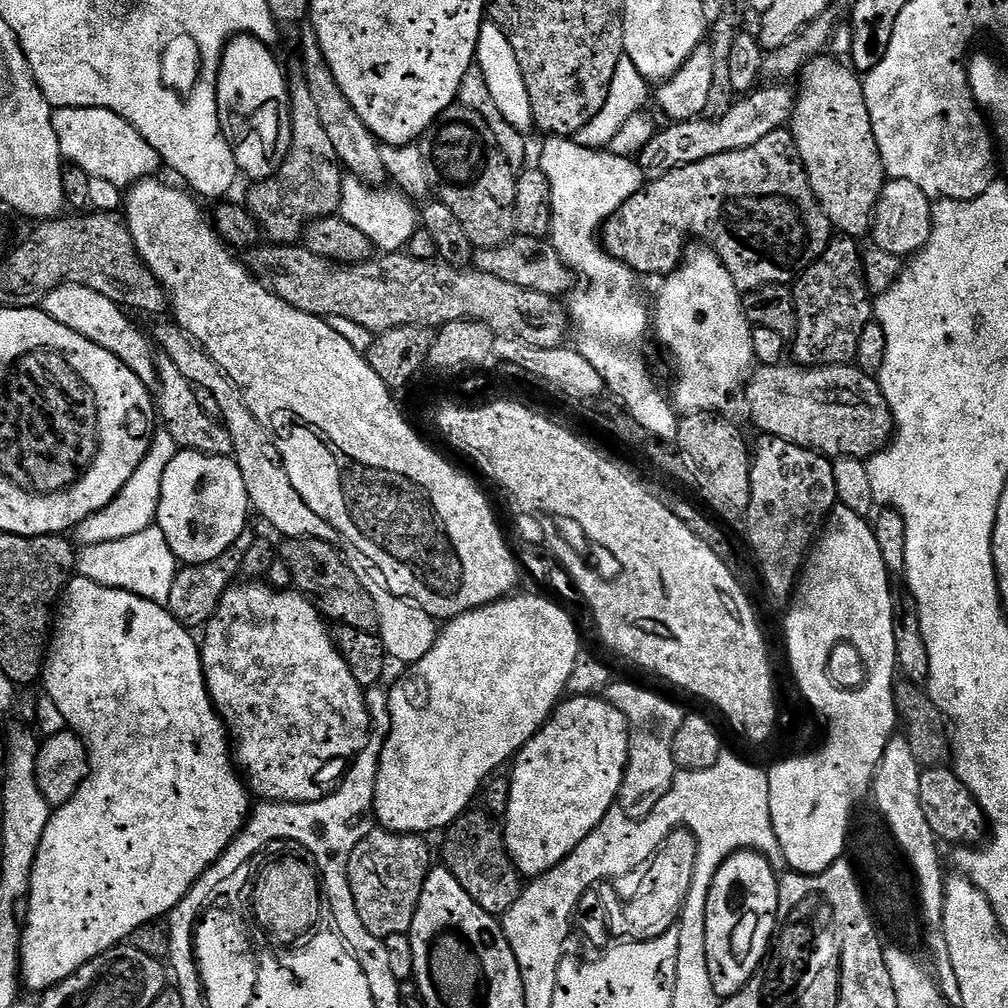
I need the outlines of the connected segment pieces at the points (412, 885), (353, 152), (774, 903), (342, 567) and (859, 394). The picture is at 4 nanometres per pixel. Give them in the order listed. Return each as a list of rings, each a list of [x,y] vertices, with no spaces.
[[[373,830],[354,846],[348,863],[350,890],[354,894],[354,906],[358,906],[358,914],[370,934],[387,938],[407,934],[412,928],[422,886],[434,867],[432,852],[424,840],[427,839],[420,834]]]
[[[304,26],[300,32],[300,56],[302,58],[301,73],[313,95],[313,101],[317,104],[318,118],[333,143],[336,158],[343,169],[363,181],[369,186],[380,186],[387,181],[385,166],[382,163],[381,145],[368,127],[362,122],[357,111],[350,106],[349,100],[342,93],[341,87],[334,79],[333,71],[322,54],[321,44],[317,40],[317,34],[310,26]]]
[[[736,852],[726,858],[722,866],[718,866],[718,874],[714,874],[714,882],[710,886],[706,902],[706,966],[710,966],[710,982],[714,982],[717,996],[727,998],[738,994],[738,990],[748,985],[750,978],[767,956],[776,930],[779,889],[778,873],[761,852]]]
[[[307,537],[285,539],[282,543],[278,554],[292,572],[295,589],[319,608],[321,616],[329,621],[336,620],[337,625],[354,626],[363,632],[376,632],[379,629],[374,598],[370,598],[362,582],[353,574],[352,568],[344,562],[337,545]]]
[[[792,362],[774,366],[761,364],[755,369],[747,388],[748,414],[761,428],[759,431],[763,435],[789,440],[791,444],[813,449],[829,458],[873,456],[875,452],[885,447],[894,435],[892,411],[880,392],[879,379],[875,376],[867,376],[861,368],[852,364],[819,366],[797,366]]]

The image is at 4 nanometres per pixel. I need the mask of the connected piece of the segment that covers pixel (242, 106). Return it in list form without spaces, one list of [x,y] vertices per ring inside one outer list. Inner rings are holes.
[[[233,36],[220,59],[216,101],[220,107],[220,125],[226,142],[236,159],[236,167],[249,176],[249,181],[268,180],[282,166],[292,141],[292,106],[288,103],[289,77],[284,77],[273,49],[253,36]]]

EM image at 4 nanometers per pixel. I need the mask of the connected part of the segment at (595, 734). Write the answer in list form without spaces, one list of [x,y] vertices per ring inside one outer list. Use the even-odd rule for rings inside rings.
[[[596,694],[574,696],[557,704],[547,722],[516,753],[510,768],[510,806],[502,817],[502,827],[508,856],[521,877],[545,876],[575,850],[578,842],[582,842],[617,803],[627,769],[628,720],[607,698]]]

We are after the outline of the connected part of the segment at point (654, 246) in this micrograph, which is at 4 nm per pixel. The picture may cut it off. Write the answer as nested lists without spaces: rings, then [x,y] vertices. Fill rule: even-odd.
[[[788,130],[766,134],[762,142],[754,142],[754,146],[746,146],[746,150],[714,154],[714,158],[702,158],[702,162],[675,168],[670,174],[645,185],[602,229],[604,251],[641,277],[663,278],[680,267],[688,236],[697,236],[700,239],[697,241],[710,242],[712,251],[726,266],[741,293],[753,292],[767,284],[791,285],[825,252],[834,235],[832,223],[808,184],[804,163],[796,153],[796,143]]]

